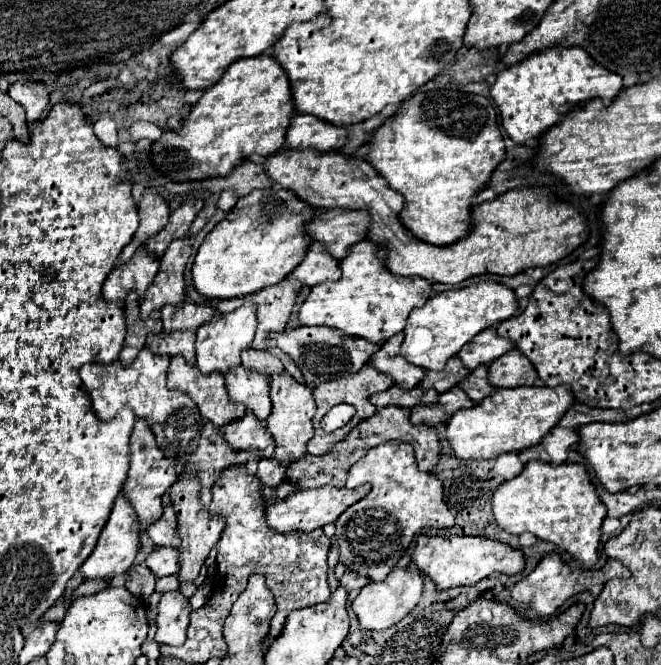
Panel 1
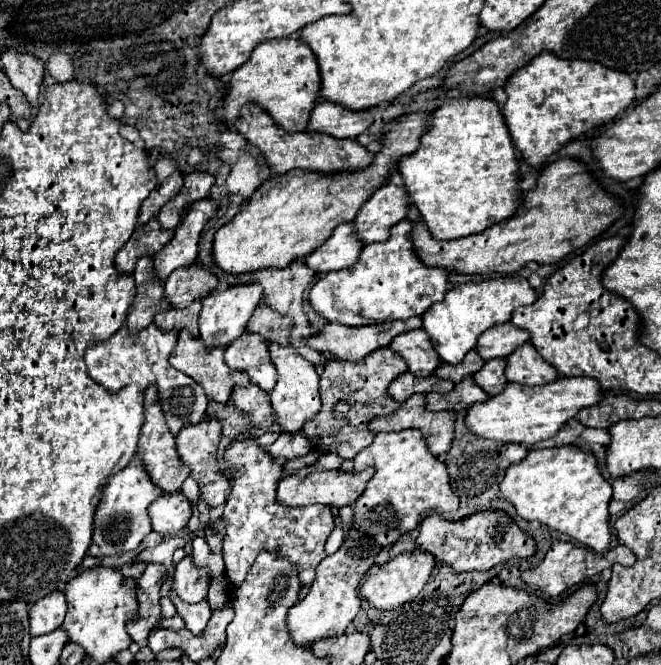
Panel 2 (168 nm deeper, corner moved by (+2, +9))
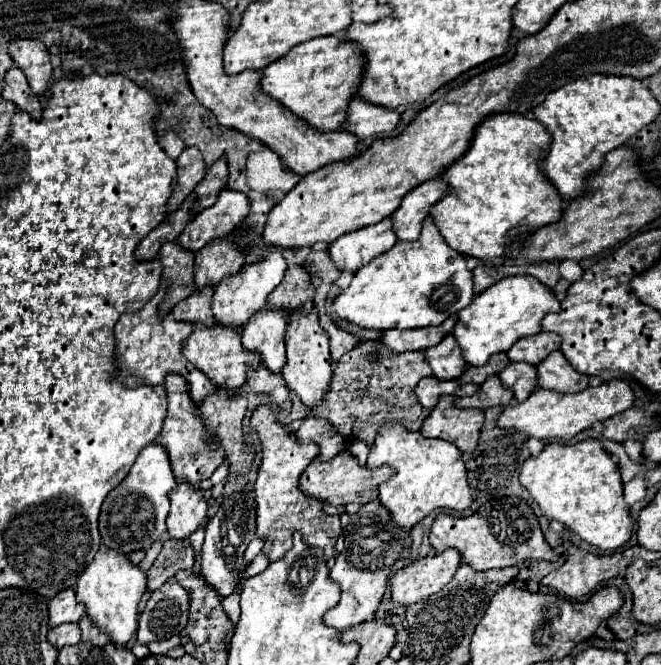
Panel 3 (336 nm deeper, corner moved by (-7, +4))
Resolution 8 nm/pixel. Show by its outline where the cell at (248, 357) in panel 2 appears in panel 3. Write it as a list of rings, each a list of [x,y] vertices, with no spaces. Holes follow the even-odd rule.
[[[263,307],[243,327],[243,347],[259,351],[263,363],[273,373],[281,373],[285,365],[285,331],[289,315],[281,307]]]

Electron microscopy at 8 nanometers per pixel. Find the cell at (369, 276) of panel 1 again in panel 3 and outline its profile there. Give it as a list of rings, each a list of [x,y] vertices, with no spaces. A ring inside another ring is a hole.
[[[427,217],[423,223],[421,237],[417,241],[413,243],[399,241],[393,249],[381,253],[377,259],[373,259],[369,265],[357,271],[351,285],[339,297],[335,297],[333,311],[337,313],[337,317],[367,329],[417,329],[417,327],[441,325],[447,317],[465,309],[473,301],[473,297],[475,297],[473,273],[467,267],[465,257],[445,243],[433,217],[431,219]]]

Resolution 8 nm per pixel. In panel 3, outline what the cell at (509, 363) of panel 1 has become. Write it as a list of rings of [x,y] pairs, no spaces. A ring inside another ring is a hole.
[[[553,351],[545,363],[537,365],[539,385],[557,393],[577,393],[589,385],[589,375],[579,373],[561,351]]]

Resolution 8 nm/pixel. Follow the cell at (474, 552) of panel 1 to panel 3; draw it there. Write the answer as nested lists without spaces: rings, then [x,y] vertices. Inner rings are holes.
[[[513,499],[497,501],[491,509],[487,507],[479,509],[471,517],[463,517],[463,519],[441,513],[433,521],[429,541],[437,553],[443,553],[445,549],[451,549],[451,547],[461,551],[463,563],[469,563],[475,571],[509,567],[525,559],[557,561],[557,553],[545,541],[539,521],[525,499],[521,503],[515,503]]]

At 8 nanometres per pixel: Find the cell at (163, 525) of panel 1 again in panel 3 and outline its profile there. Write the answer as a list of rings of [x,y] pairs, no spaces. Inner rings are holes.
[[[179,481],[169,493],[171,511],[167,515],[167,533],[175,539],[189,537],[207,519],[207,499],[197,483]]]

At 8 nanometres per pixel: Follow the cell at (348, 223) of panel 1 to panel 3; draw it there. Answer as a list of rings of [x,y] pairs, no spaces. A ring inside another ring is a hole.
[[[441,179],[427,181],[413,191],[409,191],[401,207],[393,213],[393,227],[399,241],[417,241],[421,233],[423,219],[429,215],[429,209],[449,193],[449,185]]]

